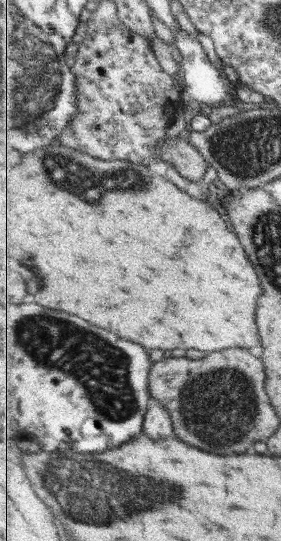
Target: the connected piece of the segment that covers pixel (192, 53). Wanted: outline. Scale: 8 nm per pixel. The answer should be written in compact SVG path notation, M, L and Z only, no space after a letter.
M178 30L176 33L172 31L172 33L174 33L175 38L174 44L182 57L180 63L184 80L182 109L196 105L222 105L226 99L236 98L237 80L229 77L224 70L218 70L214 67L214 63L208 59L208 55L204 51L202 42L198 41L196 36L192 37L184 30Z

